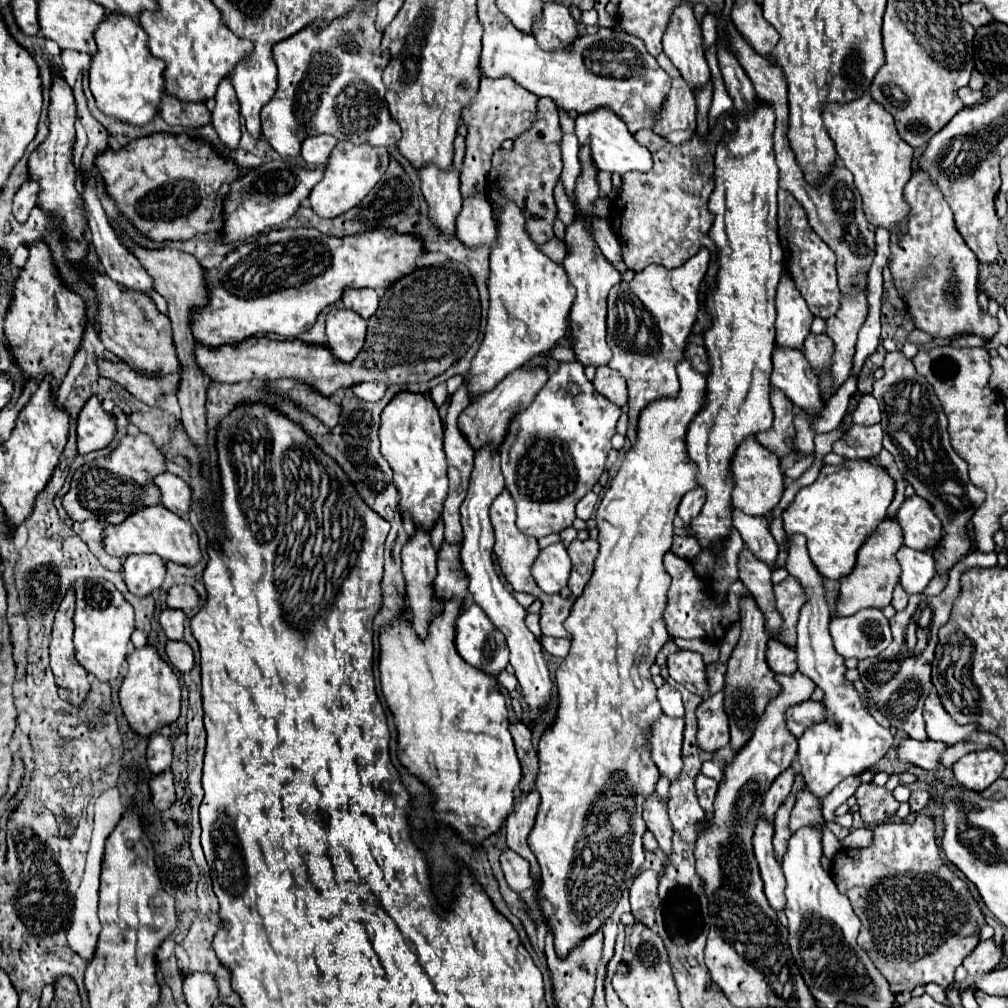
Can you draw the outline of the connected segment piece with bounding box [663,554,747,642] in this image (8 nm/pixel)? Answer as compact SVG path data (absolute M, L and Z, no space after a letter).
M665 554L665 570L671 576L671 588L667 590L667 606L665 606L665 622L667 630L673 638L711 638L723 640L729 626L741 620L741 598L747 596L747 588L737 580L729 586L725 600L717 600L713 594L705 594L705 582L699 578L689 560L677 558L675 554Z

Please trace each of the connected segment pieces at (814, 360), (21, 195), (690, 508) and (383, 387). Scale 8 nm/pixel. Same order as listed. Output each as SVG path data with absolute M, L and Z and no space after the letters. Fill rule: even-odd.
M809 334L805 340L805 358L813 366L815 372L829 366L833 354L833 342L825 334Z
M25 182L15 198L13 198L13 216L17 218L17 222L25 222L33 210L33 206L37 204L37 188L35 182Z
M701 486L695 488L695 490L691 490L689 494L685 494L685 498L679 504L679 512L677 514L685 522L685 528L691 536L694 535L690 529L691 520L701 512L703 504L705 504L705 490Z
M363 382L353 386L353 392L361 398L361 400L369 400L369 402L377 402L385 396L387 392L387 384L385 382Z

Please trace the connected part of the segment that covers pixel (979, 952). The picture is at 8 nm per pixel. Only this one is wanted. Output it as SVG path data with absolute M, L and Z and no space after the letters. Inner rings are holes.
M981 940L977 948L963 960L963 966L965 970L969 970L971 976L981 976L999 964L1001 954L1003 954L1003 946L997 948L993 940Z

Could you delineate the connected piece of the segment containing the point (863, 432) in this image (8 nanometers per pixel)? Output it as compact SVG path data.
M853 424L847 434L837 440L833 444L833 452L843 456L843 458L853 458L853 460L861 460L861 458L877 458L881 452L881 438L883 438L883 430L881 426L857 426Z

